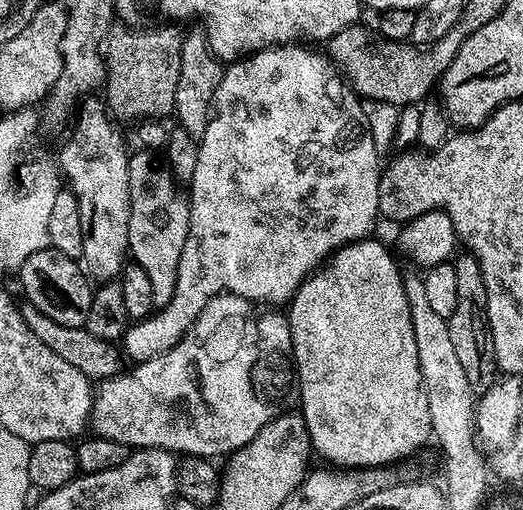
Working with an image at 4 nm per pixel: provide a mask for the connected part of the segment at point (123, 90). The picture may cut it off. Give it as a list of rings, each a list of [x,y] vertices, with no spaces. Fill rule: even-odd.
[[[113,26],[108,29],[102,45],[106,65],[106,89],[108,88],[106,108],[117,121],[144,122],[149,118],[171,117],[175,113],[181,39],[181,33],[176,33],[172,28]]]

